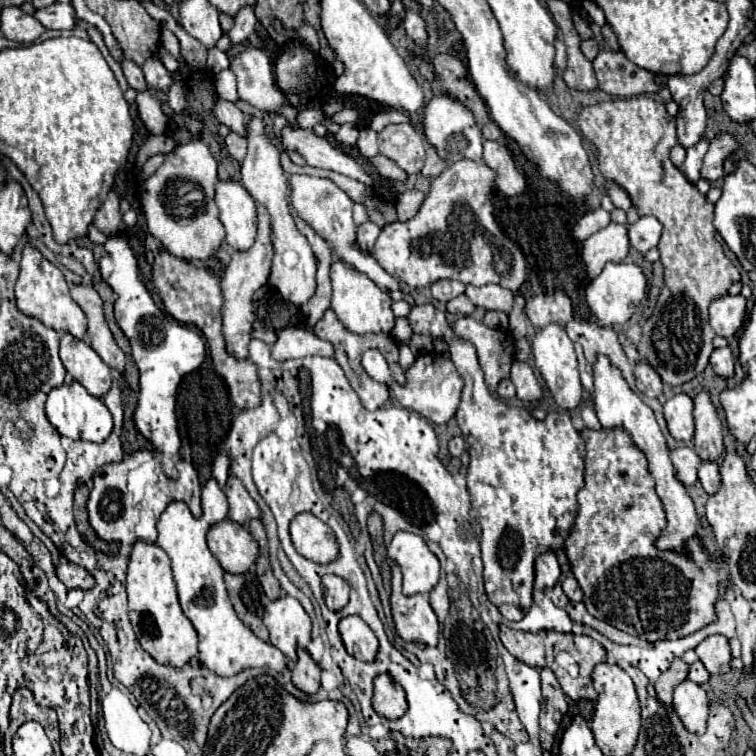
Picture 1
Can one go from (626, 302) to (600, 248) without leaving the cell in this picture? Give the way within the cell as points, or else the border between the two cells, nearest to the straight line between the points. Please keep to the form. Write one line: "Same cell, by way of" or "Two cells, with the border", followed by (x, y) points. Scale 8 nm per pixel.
Two cells, with the border (589, 281), (592, 281), (594, 278), (597, 278), (606, 264), (609, 264), (610, 262), (625, 262)

